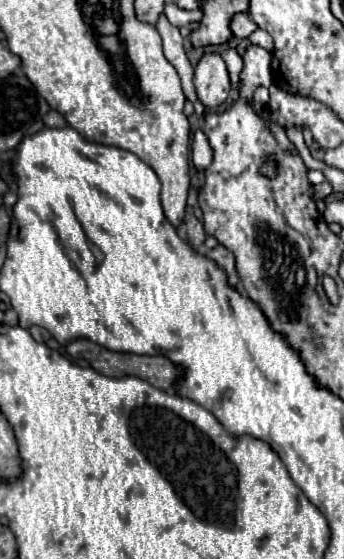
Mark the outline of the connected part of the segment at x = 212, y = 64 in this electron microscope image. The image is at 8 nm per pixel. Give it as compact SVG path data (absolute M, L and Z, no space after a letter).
M204 54L194 68L198 100L206 108L218 108L230 92L230 76L220 54Z

